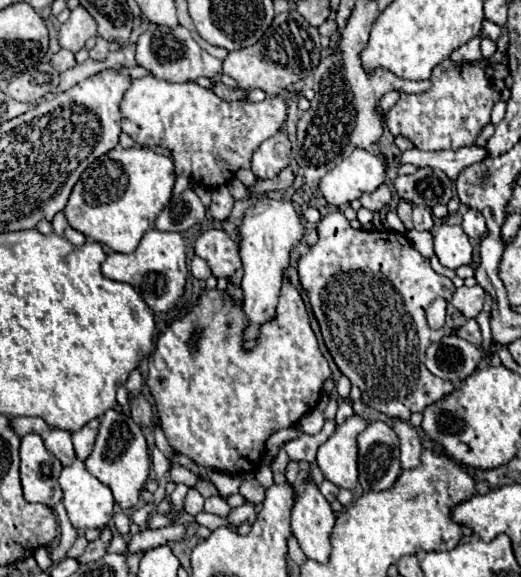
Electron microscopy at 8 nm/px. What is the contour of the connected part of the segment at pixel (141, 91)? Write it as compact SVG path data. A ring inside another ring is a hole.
M154 76L132 80L122 104L122 132L136 144L162 146L172 154L178 176L188 176L206 188L228 184L236 170L250 168L252 152L260 142L284 128L286 102L282 96L266 96L264 102L224 102L212 90L194 82L164 82Z

